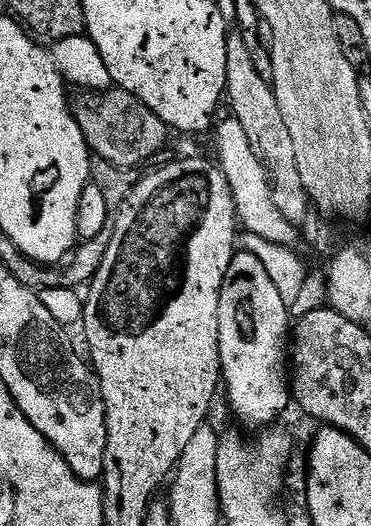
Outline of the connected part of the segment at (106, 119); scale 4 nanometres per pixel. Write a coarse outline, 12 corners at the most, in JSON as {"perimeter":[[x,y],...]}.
{"perimeter":[[119,88],[80,92],[72,115],[89,151],[148,162],[170,128]]}

